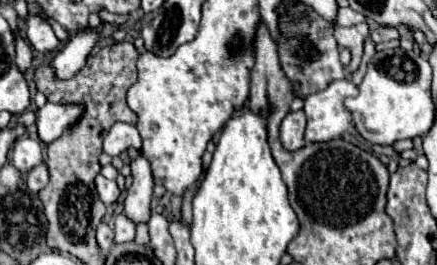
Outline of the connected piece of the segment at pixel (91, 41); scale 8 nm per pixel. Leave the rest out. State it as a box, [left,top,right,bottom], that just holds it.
[51,29,97,79]

